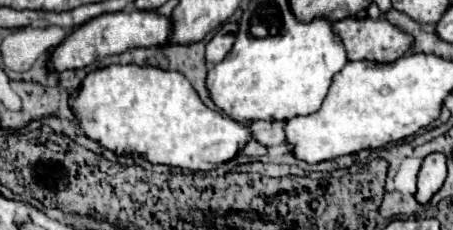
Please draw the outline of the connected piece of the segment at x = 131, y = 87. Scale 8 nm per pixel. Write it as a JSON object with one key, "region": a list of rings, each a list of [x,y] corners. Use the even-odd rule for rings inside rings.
{"region":[[[109,65],[95,69],[83,79],[81,91],[71,99],[71,105],[85,135],[99,141],[103,147],[117,153],[139,153],[149,163],[163,163],[191,171],[209,171],[209,163],[219,165],[233,159],[251,139],[253,121],[237,121],[221,111],[209,109],[203,105],[199,93],[191,89],[191,81],[187,81],[187,77],[167,69],[141,65]]]}

